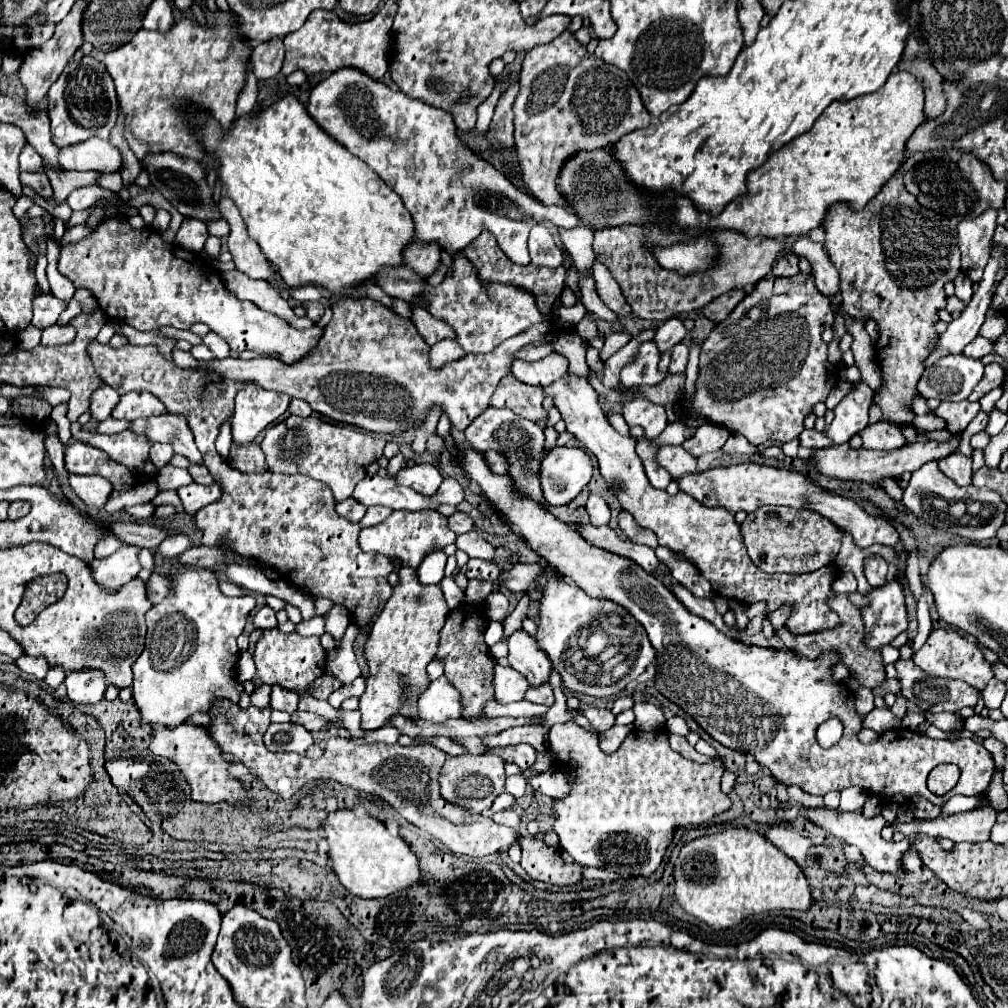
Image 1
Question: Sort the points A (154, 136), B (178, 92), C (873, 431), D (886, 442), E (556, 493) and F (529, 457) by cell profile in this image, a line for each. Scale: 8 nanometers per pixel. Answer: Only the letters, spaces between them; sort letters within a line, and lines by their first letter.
A B
C D
E
F

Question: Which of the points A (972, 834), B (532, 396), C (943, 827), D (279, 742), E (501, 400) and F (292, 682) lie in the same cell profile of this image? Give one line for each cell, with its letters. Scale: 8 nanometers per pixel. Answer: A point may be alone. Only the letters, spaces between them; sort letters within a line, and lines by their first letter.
A C
B E
D
F

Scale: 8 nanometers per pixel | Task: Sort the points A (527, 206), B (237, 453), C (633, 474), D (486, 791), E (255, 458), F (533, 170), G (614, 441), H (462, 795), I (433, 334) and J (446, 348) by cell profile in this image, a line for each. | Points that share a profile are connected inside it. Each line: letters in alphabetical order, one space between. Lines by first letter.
A
B E
C G
D H
F
I
J

